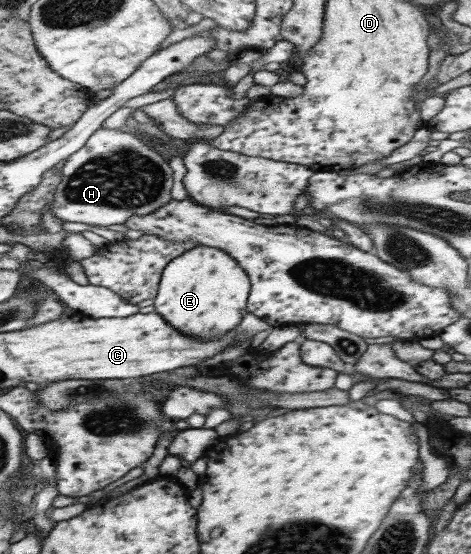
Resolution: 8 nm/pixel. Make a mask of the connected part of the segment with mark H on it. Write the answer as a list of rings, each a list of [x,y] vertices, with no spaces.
[[[99,126],[78,151],[64,160],[51,214],[62,222],[98,227],[122,225],[128,216],[146,215],[166,205],[171,185],[172,170],[167,160],[145,139],[120,128]]]

